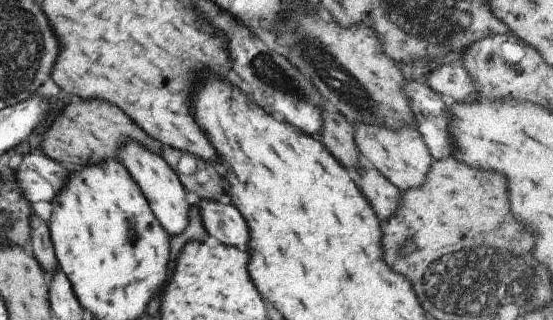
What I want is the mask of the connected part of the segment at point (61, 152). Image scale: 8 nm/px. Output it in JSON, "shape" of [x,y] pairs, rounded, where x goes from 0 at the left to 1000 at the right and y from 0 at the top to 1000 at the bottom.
{"shape":[[[172,306],[150,309],[125,319],[114,341],[107,344],[107,359],[89,384],[89,416],[81,409],[74,434],[74,472],[78,484],[114,516],[119,531],[145,531],[161,506],[177,506],[190,494],[208,494],[213,453],[226,434],[237,431],[259,450],[268,469],[284,475],[291,453],[264,425],[237,375],[208,328],[190,313]]]}

